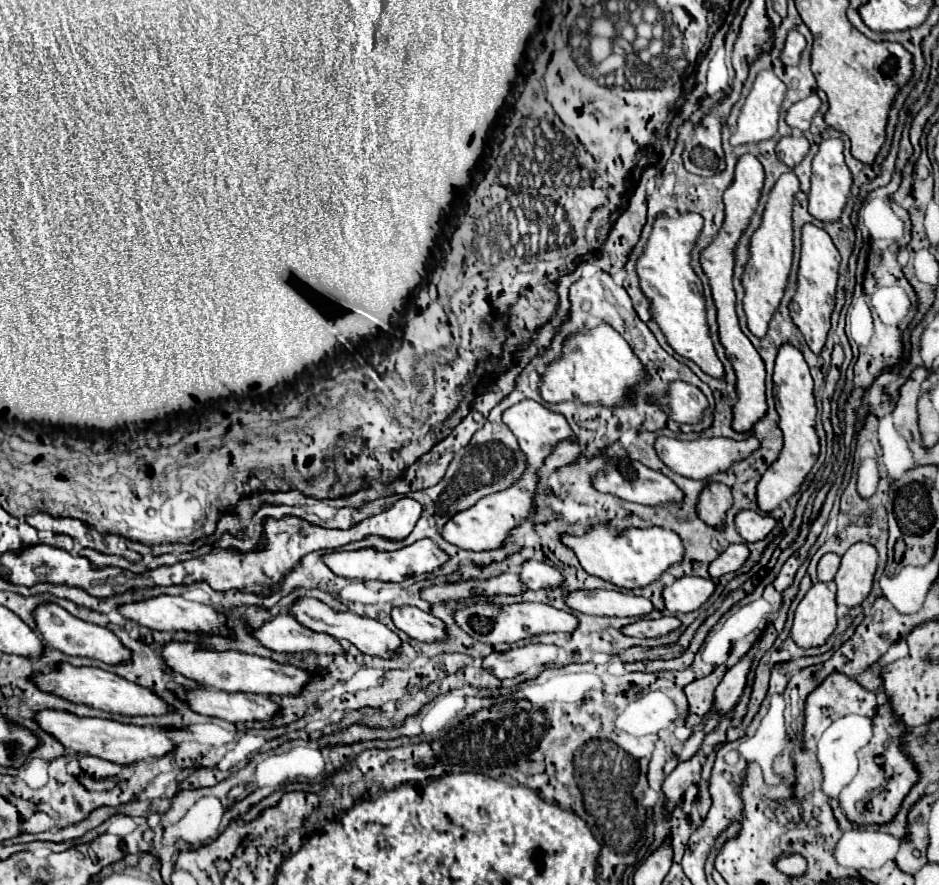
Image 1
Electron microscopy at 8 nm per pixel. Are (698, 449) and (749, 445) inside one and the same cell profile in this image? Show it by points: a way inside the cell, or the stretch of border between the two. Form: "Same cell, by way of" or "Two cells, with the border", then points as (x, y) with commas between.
Same cell, by way of (724, 446)

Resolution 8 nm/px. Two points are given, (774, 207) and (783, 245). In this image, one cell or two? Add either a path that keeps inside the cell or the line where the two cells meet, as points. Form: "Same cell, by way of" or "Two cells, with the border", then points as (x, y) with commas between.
Same cell, by way of (780, 246)

